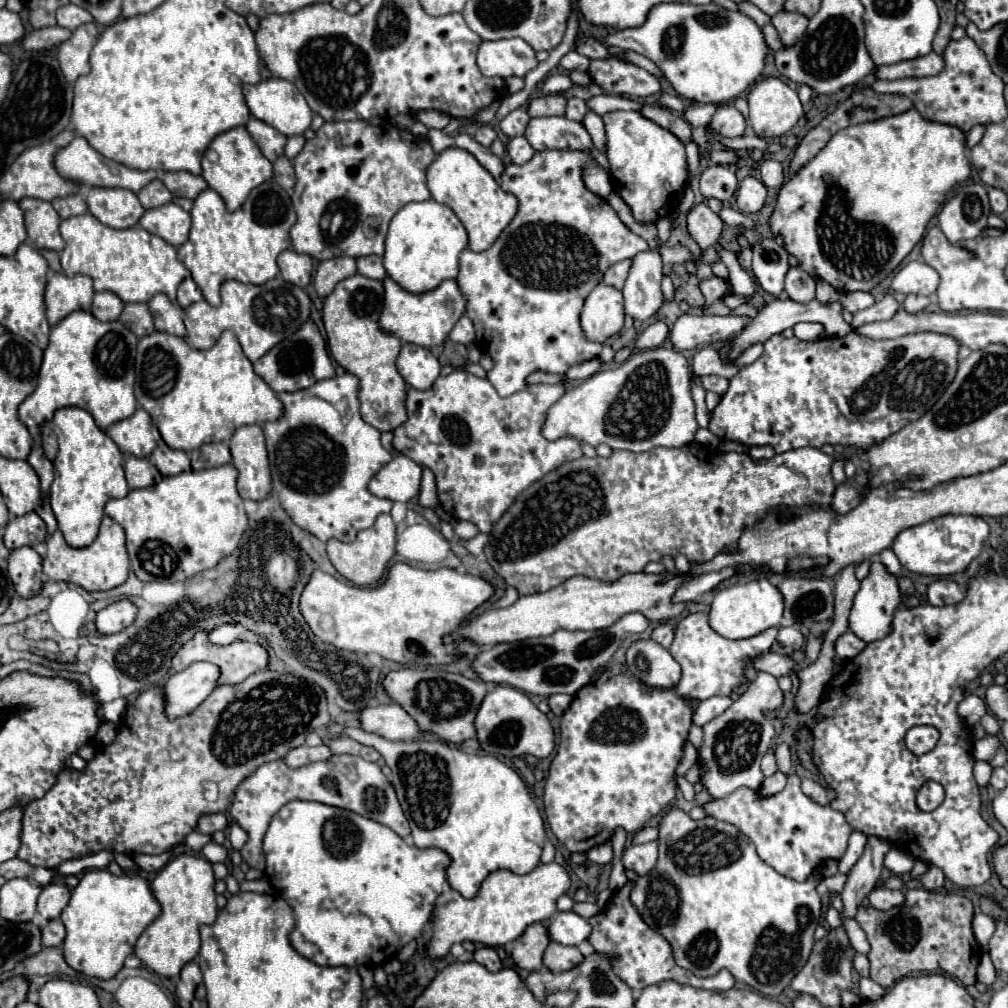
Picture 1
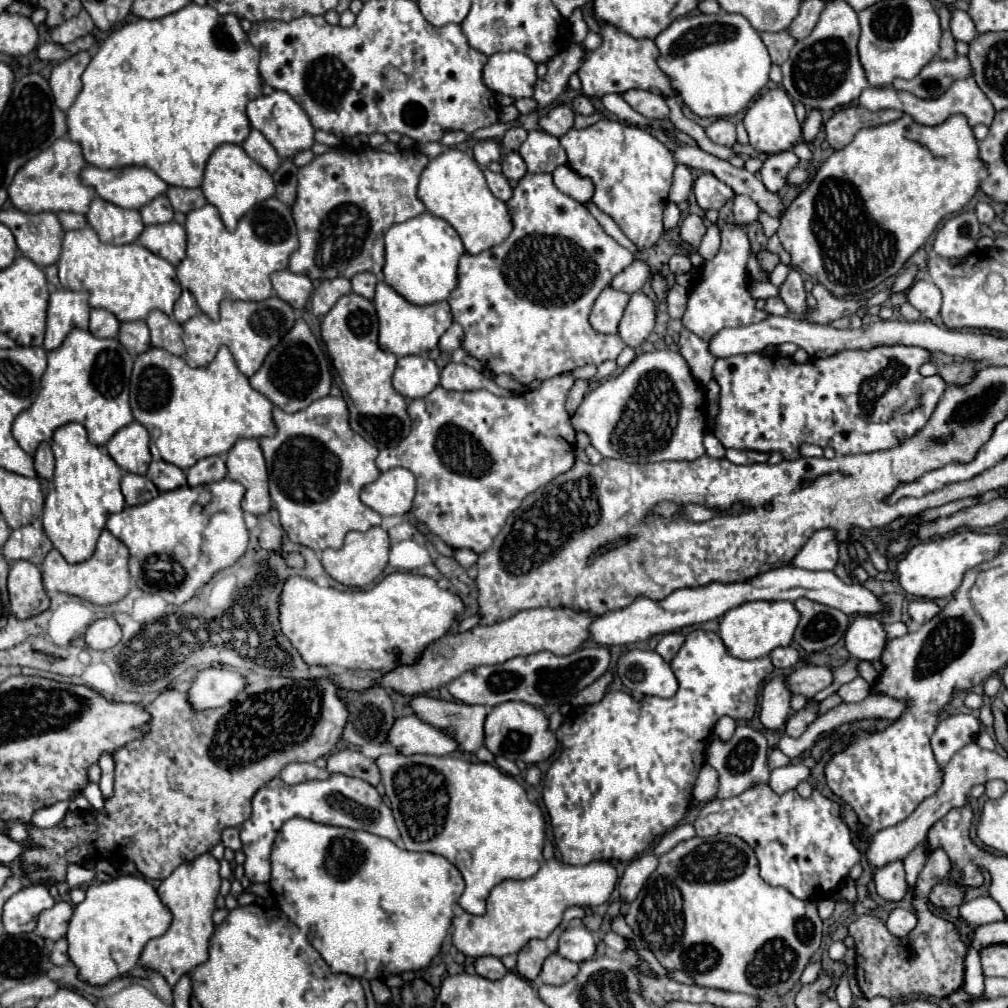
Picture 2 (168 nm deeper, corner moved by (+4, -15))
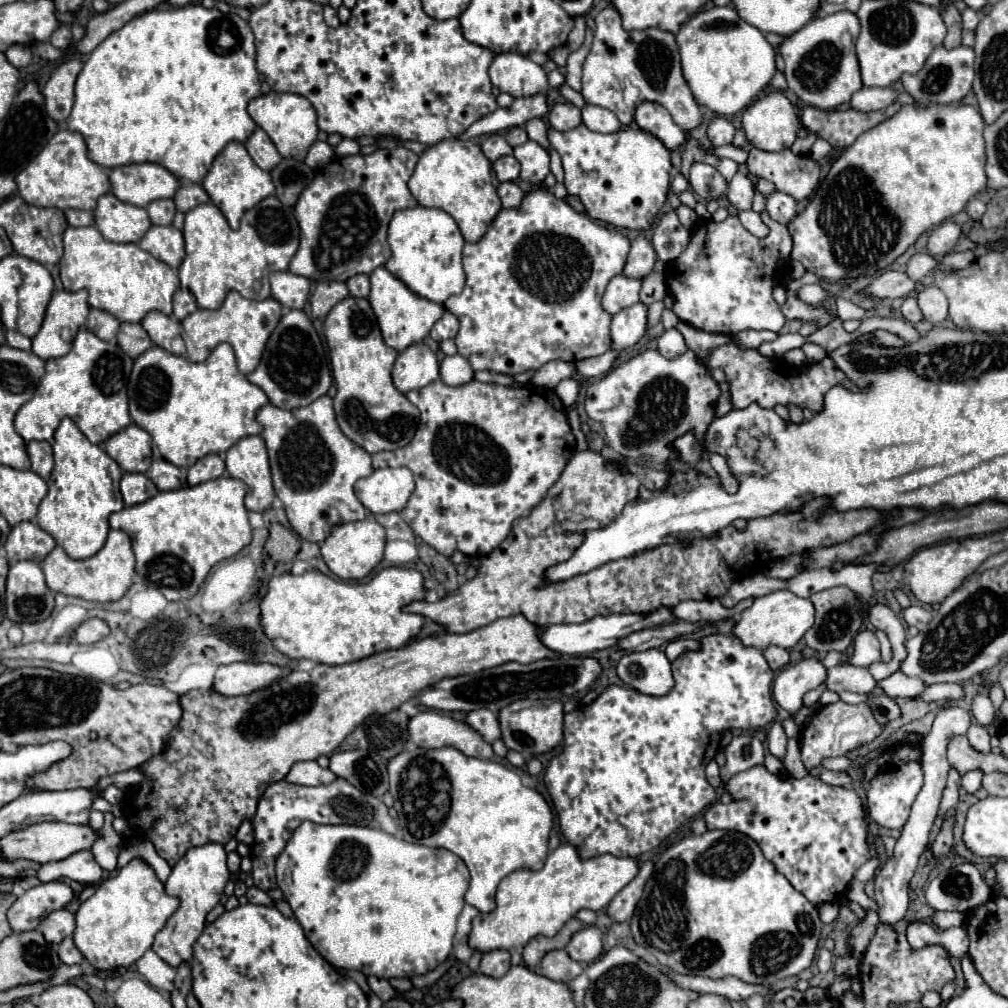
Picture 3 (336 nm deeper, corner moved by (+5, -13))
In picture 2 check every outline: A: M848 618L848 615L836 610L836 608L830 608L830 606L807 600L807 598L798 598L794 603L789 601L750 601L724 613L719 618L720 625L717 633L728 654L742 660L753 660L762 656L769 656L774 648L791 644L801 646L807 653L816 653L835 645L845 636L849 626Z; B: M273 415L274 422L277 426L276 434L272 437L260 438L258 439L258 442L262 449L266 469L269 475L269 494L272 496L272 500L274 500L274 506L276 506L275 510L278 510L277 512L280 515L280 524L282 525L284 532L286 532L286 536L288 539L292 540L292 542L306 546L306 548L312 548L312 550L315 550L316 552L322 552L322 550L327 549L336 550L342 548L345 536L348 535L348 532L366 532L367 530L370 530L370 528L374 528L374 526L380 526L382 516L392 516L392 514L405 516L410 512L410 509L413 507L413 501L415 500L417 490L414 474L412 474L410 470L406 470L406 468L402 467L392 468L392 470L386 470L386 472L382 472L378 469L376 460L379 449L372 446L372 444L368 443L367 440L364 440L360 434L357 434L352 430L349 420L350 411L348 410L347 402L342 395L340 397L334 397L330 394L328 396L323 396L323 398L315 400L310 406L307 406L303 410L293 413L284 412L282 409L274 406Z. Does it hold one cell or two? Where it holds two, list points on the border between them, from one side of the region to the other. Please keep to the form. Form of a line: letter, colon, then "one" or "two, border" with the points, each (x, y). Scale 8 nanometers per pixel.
A: two, border (794, 603), (793, 606), (798, 613), (798, 620), (793, 631), (793, 643)
B: two, border (382, 472), (374, 481), (368, 483), (359, 492), (359, 498), (381, 516)

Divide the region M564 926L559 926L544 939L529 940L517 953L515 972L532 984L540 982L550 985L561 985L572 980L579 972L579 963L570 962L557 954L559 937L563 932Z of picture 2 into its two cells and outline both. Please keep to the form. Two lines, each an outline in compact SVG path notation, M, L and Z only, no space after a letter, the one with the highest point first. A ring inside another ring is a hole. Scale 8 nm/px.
M559 926L544 939L529 940L517 953L515 972L532 984L539 979L543 963L550 954L557 953L559 937L564 926Z
M550 954L543 963L538 982L550 985L561 985L572 980L579 972L579 963L570 962L559 954Z

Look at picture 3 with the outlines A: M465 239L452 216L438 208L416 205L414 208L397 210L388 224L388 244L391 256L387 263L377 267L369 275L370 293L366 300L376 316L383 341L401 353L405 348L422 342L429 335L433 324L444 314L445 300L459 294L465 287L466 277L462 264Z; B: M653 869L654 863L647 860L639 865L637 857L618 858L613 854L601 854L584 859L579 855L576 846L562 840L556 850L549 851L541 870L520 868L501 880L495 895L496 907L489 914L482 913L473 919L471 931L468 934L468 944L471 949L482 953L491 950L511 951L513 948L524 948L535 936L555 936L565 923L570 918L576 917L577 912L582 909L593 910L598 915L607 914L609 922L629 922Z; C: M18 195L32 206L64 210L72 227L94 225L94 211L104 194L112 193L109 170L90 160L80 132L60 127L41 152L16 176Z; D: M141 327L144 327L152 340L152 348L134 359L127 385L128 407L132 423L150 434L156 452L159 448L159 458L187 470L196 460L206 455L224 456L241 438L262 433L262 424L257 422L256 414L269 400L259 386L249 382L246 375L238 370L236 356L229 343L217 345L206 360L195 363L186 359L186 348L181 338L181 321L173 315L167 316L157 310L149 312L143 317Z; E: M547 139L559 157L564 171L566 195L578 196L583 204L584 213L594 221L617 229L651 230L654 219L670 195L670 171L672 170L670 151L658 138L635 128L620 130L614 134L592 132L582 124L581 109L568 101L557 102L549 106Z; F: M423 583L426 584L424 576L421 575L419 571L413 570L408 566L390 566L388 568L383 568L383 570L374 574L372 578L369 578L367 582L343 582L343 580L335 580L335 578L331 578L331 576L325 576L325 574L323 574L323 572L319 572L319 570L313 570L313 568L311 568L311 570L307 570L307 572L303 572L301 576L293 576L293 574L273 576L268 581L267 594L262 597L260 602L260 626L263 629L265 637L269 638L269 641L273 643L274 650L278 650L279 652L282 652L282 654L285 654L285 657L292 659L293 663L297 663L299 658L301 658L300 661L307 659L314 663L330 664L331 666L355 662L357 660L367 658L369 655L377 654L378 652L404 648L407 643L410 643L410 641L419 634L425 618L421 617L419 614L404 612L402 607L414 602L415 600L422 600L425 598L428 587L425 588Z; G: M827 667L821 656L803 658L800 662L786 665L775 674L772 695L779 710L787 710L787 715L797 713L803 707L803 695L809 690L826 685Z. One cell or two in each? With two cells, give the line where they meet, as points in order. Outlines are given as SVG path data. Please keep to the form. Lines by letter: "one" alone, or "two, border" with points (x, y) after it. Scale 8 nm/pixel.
A: two, border (383, 265), (411, 290), (441, 305)
B: two, border (640, 865), (636, 875), (610, 900), (603, 909), (603, 912)
C: two, border (64, 211), (67, 208), (93, 211)
D: two, border (152, 345), (159, 345), (175, 355), (185, 357)
E: two, border (581, 124), (564, 131), (550, 127)
F: one
G: one

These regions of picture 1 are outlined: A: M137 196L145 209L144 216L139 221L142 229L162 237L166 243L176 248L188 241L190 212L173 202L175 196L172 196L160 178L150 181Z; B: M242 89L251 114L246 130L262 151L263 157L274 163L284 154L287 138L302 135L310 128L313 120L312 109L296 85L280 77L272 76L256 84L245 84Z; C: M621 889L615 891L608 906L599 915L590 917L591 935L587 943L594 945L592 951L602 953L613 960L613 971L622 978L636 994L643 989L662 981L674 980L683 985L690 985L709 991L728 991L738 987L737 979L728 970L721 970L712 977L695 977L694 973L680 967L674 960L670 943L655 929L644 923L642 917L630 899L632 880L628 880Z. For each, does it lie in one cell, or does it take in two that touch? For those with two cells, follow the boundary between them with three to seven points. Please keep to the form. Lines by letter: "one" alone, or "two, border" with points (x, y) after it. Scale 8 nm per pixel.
A: two, border (172, 202), (166, 202), (145, 210)
B: two, border (251, 116), (273, 126), (286, 138)
C: one

